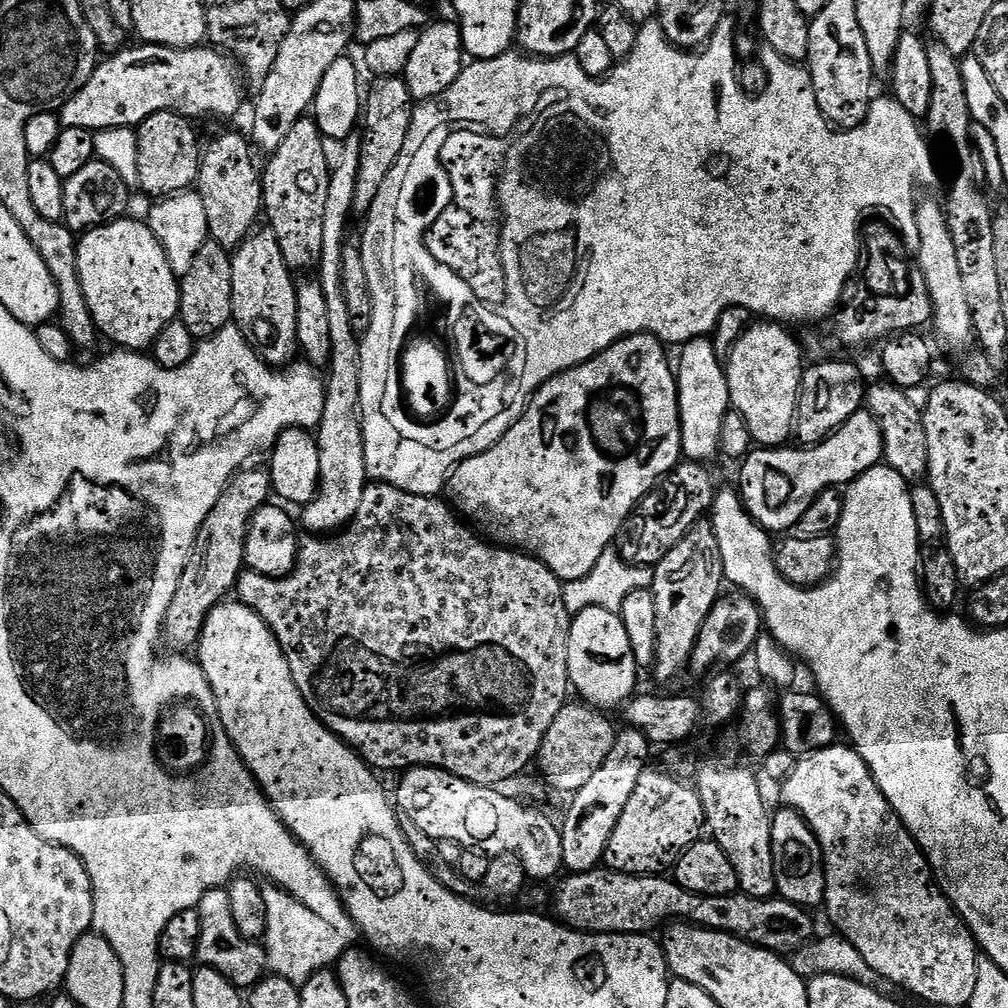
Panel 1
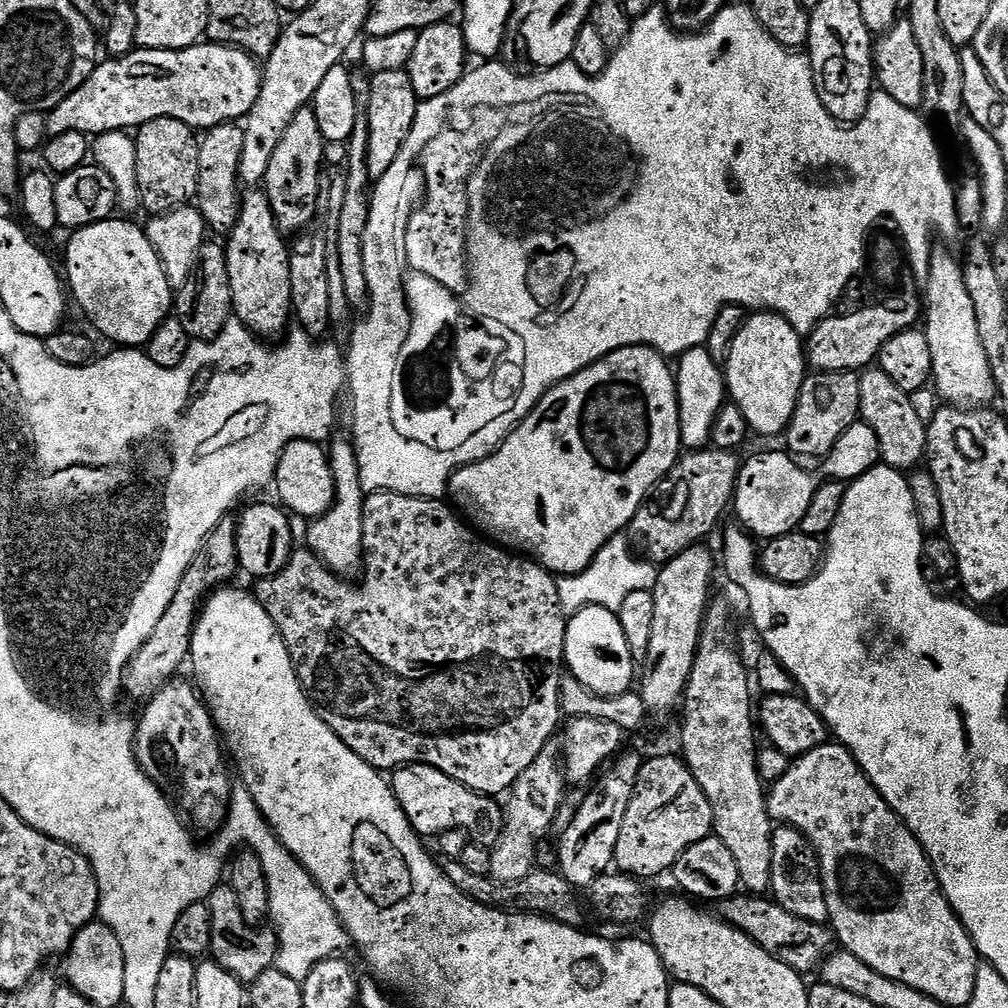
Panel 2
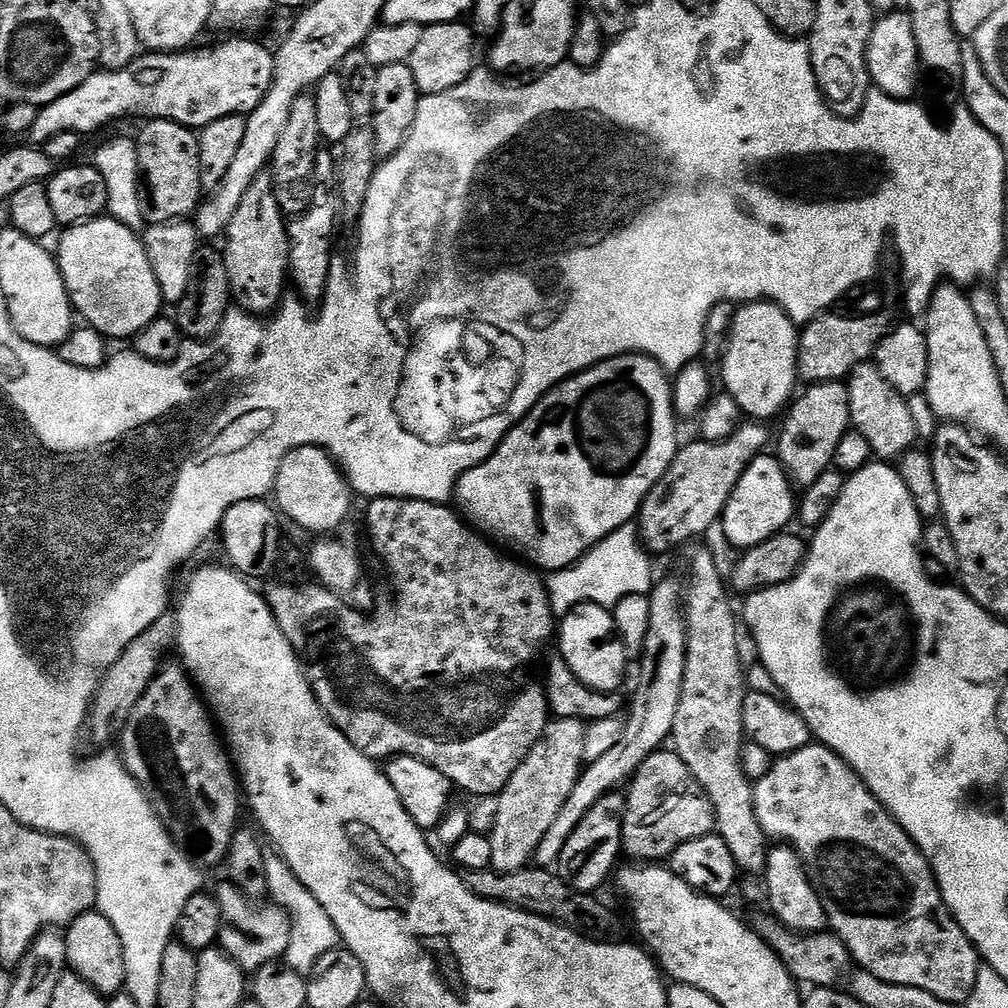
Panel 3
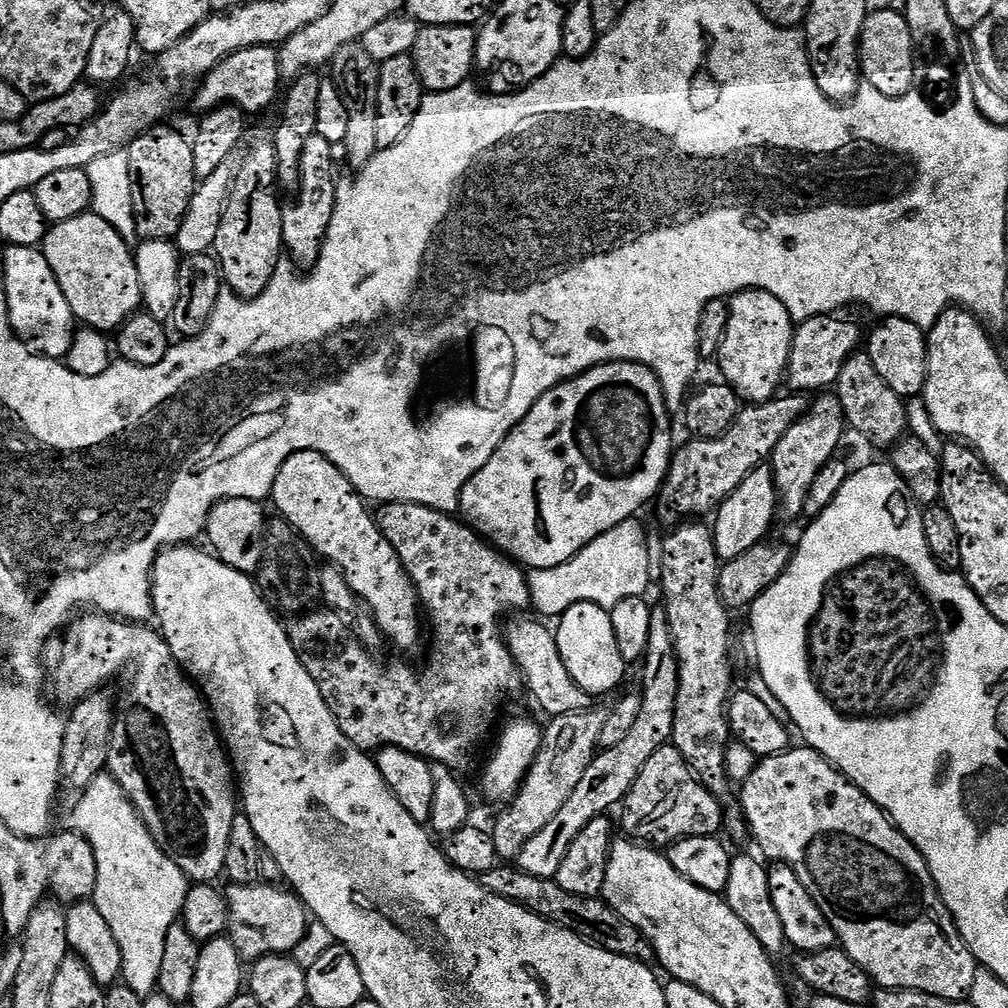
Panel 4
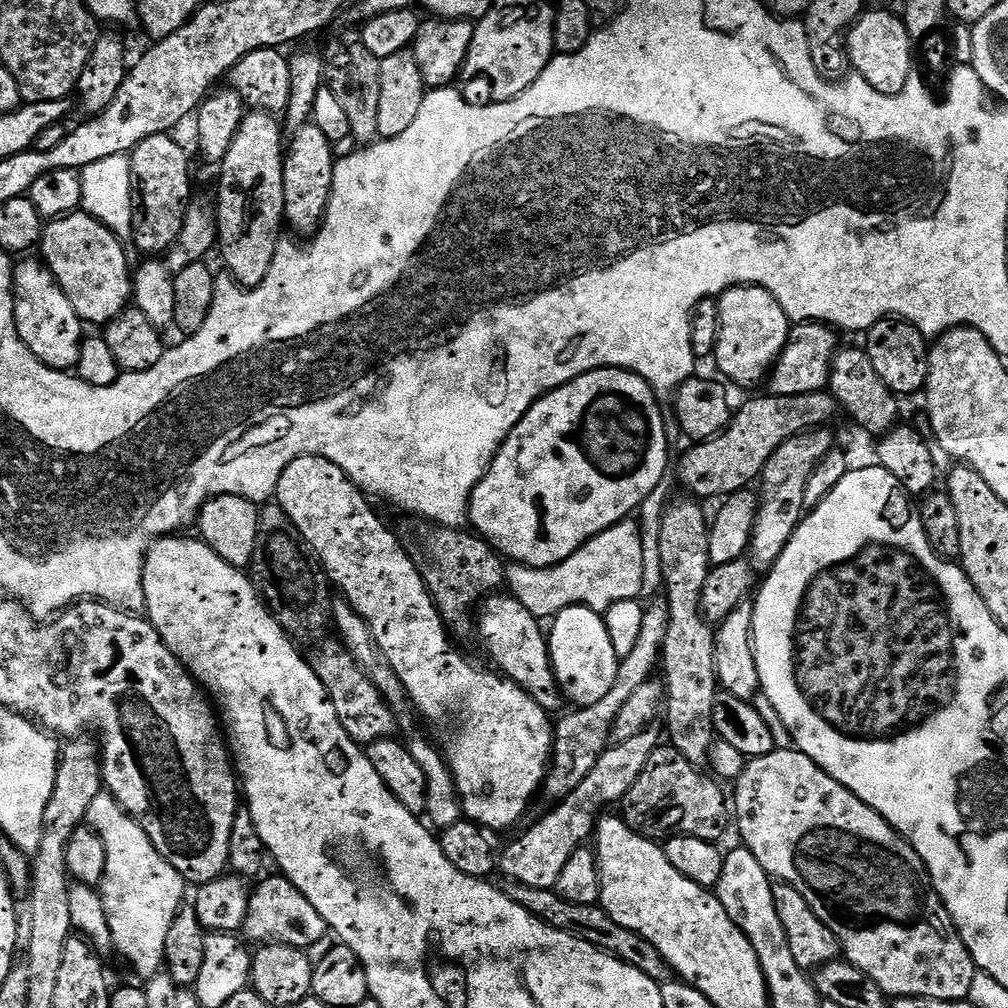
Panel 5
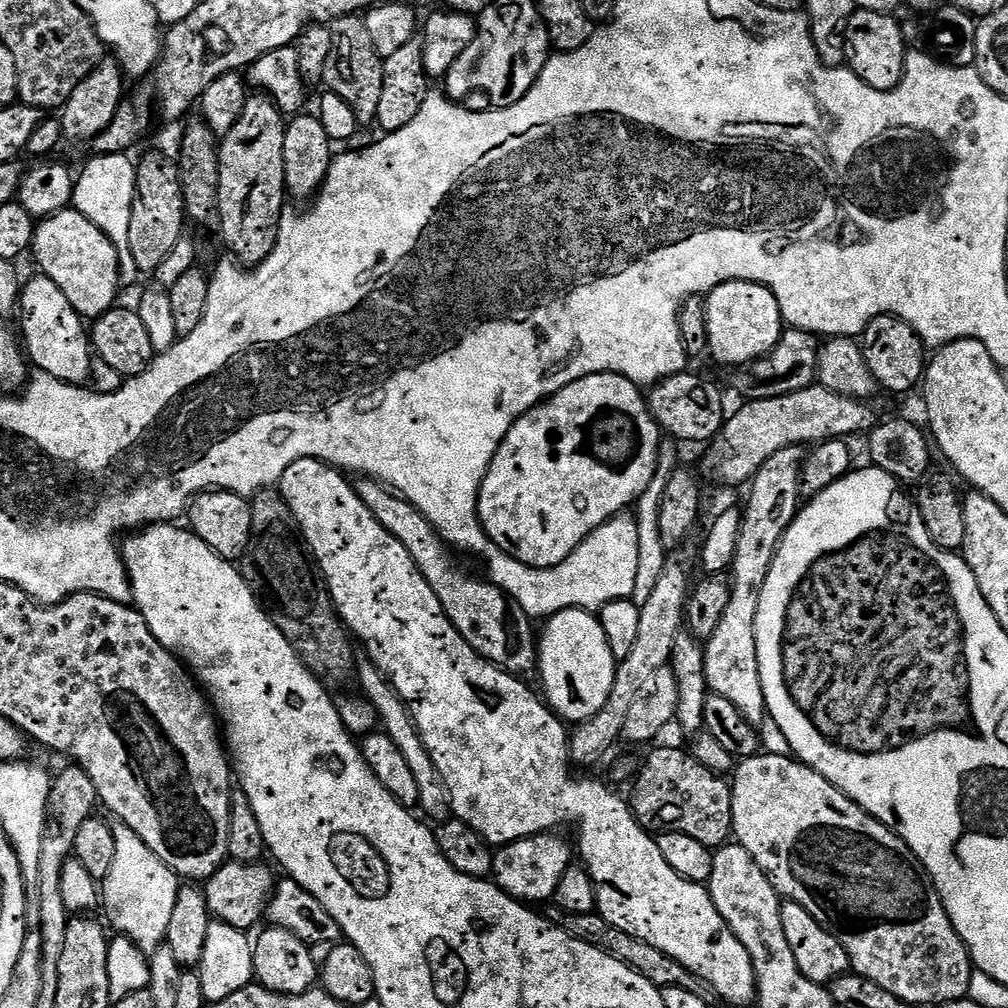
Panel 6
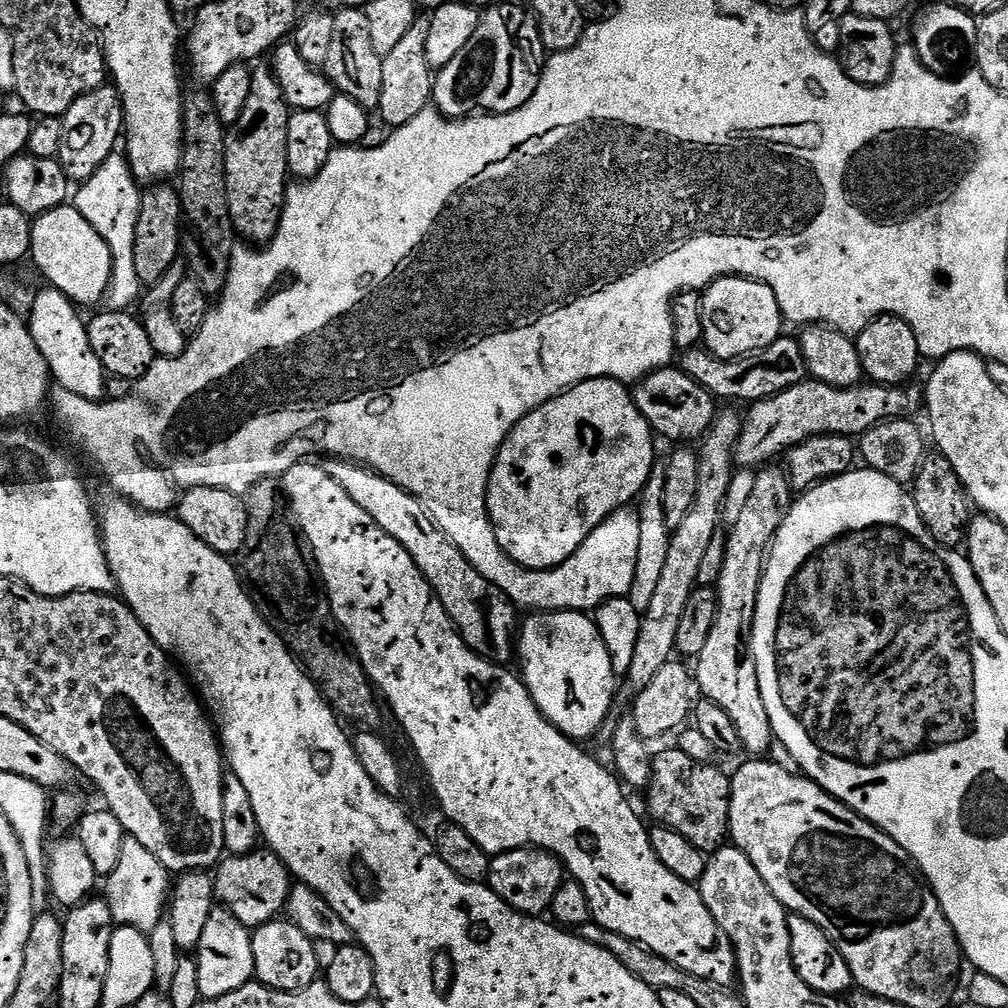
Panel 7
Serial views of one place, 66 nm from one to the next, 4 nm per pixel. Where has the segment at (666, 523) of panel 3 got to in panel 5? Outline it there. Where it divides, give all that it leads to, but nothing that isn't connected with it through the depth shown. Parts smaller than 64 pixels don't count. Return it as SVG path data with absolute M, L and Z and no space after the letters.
M828 390L793 396L763 395L746 401L741 408L739 405L732 421L720 435L691 445L692 449L681 458L678 467L679 483L688 491L685 493L708 502L711 496L727 498L735 492L745 491L759 481L766 462L770 462L770 454L774 454L782 442L814 428L831 425L838 413L836 400Z

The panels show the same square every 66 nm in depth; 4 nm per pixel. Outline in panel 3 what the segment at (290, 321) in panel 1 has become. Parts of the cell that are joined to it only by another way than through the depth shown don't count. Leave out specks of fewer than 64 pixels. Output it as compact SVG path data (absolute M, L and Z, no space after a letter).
M267 171L260 172L258 178L254 178L254 182L250 182L250 190L246 190L242 202L238 202L238 210L234 210L234 218L230 218L230 226L222 237L222 251L235 307L249 314L275 313L286 296L284 284L286 288L290 280L288 274L288 225L285 213L281 212L278 206L278 198L274 198L272 177Z

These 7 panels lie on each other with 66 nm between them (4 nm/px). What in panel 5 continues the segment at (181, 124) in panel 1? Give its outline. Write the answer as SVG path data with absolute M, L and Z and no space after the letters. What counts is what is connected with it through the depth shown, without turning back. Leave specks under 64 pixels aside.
M154 134L154 138L146 138L146 142L138 142L138 146L130 153L130 174L132 175L132 239L131 243L148 258L156 258L167 253L172 243L182 234L184 219L188 206L194 199L192 193L192 172L188 169L188 156L184 148L172 134Z

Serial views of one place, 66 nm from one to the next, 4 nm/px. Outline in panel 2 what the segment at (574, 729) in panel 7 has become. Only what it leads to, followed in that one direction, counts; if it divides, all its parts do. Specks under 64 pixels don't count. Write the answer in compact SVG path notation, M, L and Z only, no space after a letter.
M593 604L581 612L573 612L564 637L564 663L567 671L578 678L584 688L603 696L617 696L633 687L634 661L630 646L626 646L626 634L622 634L622 622L617 613Z

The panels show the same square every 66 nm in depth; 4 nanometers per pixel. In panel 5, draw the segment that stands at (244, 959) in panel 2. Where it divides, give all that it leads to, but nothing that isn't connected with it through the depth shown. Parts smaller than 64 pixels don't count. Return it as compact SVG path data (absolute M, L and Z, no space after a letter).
M282 874L275 875L269 880L261 879L261 884L251 889L243 935L248 935L256 946L289 944L307 950L314 942L329 935L328 923L324 921L322 914L318 914L318 910L314 910L314 906L310 906L310 898L306 898L306 894L302 894L302 890L294 886L294 882L290 882Z

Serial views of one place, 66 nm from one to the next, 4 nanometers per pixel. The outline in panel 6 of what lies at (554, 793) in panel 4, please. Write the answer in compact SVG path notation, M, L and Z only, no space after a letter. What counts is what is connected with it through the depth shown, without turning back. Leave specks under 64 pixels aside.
M682 550L669 551L666 558L666 566L662 566L662 575L654 586L653 592L647 602L640 605L640 617L638 618L638 635L634 638L634 646L626 658L619 661L616 666L614 686L610 690L610 698L606 698L606 706L594 714L594 718L585 720L583 724L577 724L571 729L568 738L568 755L573 765L588 768L596 764L616 744L616 739L621 739L626 718L630 715L630 706L642 694L646 687L646 681L657 670L669 667L672 663L672 651L674 642L682 635L686 619L684 609L688 604L690 580L688 574L692 568L694 558L690 553Z

